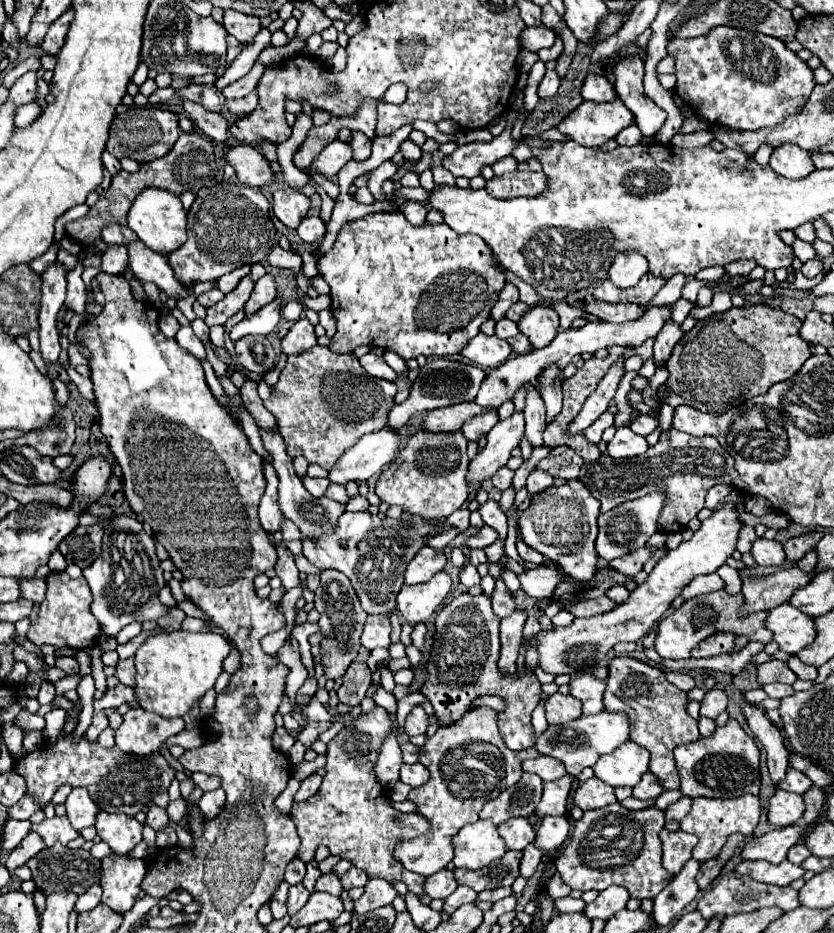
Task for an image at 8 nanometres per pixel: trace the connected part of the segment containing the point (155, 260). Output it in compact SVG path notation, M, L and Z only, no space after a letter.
M142 241L130 243L128 253L130 253L130 269L136 273L138 279L156 283L162 293L172 295L176 299L186 299L190 295L190 289L178 283L178 277L174 275L170 263L166 263L166 257L154 253Z

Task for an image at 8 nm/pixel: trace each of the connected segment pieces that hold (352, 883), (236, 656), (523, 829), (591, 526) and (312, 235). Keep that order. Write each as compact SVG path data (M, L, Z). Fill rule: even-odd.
M352 867L350 871L346 871L342 875L342 887L344 889L352 889L352 887L366 887L368 883L368 875L364 871L358 871L356 867Z
M230 641L228 643L230 645L230 653L223 661L223 669L229 670L229 673L232 675L240 668L240 653Z
M512 817L512 819L504 821L502 825L498 825L498 833L504 839L508 849L522 851L528 843L532 843L534 827L526 821L528 819L524 819L524 817Z
M568 481L562 487L550 487L532 497L530 507L522 513L518 527L526 545L540 551L546 559L556 563L562 573L574 581L588 583L598 571L598 553L594 551L594 539L598 535L596 517L600 503L578 481Z
M306 217L300 221L298 225L298 235L304 243L318 243L324 239L324 233L326 233L326 225L322 223L320 217Z

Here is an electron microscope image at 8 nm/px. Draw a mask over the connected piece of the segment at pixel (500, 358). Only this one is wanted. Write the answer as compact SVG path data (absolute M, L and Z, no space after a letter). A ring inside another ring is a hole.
M478 333L474 339L470 339L460 353L478 367L498 367L512 355L506 339L500 339L496 335L488 337L484 333Z

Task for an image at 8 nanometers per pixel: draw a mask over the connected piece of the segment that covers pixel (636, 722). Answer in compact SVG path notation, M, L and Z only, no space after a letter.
M616 657L610 661L608 665L610 675L606 679L606 693L604 693L604 705L608 711L624 711L630 717L630 739L642 747L646 747L650 751L650 771L662 781L662 785L666 789L678 789L680 787L680 779L676 773L676 763L674 763L674 755L672 749L682 745L682 743L690 743L698 739L698 723L686 713L686 691L680 691L678 687L674 687L672 683L668 683L668 679L664 677L664 673L658 667L646 665L638 659L632 657Z

